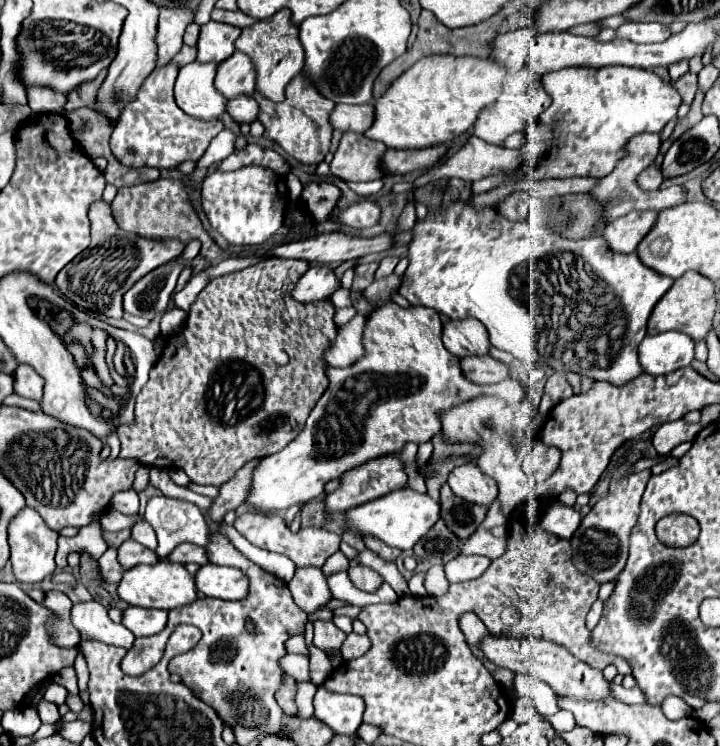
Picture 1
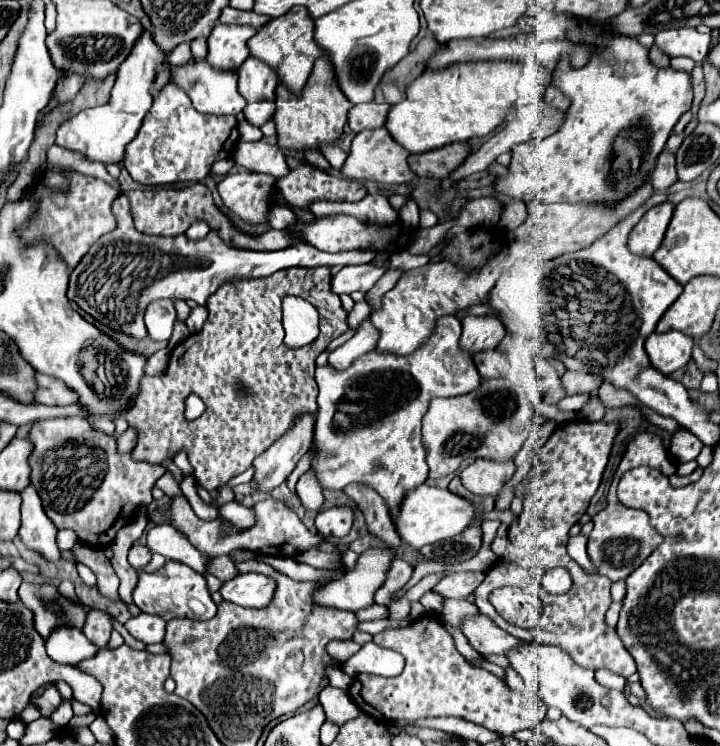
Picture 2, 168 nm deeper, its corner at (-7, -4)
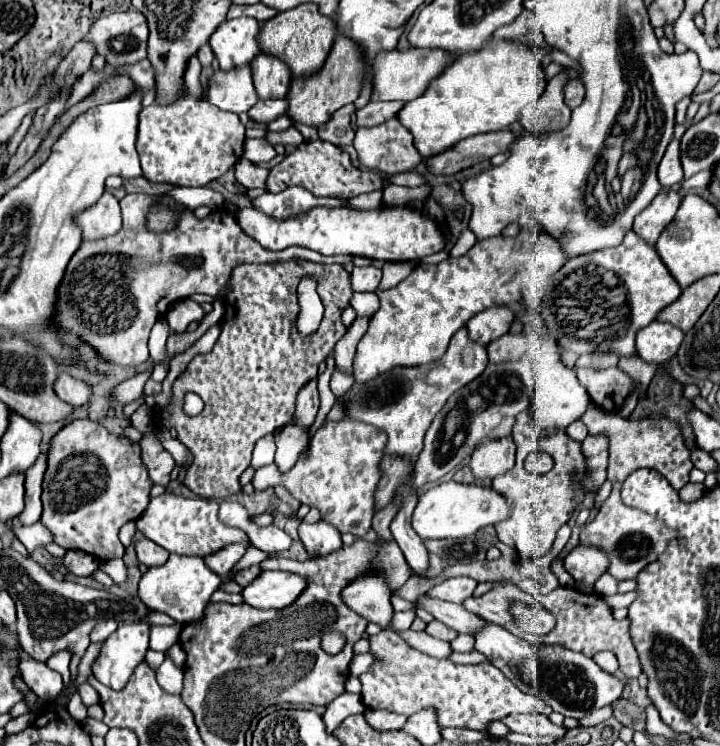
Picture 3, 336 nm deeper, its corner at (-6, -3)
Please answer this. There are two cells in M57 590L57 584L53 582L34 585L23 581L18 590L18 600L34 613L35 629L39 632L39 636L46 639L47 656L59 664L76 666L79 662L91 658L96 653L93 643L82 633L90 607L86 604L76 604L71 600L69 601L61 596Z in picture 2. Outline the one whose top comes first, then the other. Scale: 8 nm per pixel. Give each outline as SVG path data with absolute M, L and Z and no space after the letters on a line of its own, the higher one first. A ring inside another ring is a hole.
M22 582L18 590L18 600L34 613L35 629L39 636L47 640L49 632L58 626L71 626L82 630L90 607L76 604L61 596L57 584L32 584Z
M71 626L53 628L47 636L46 650L51 660L75 666L96 653L95 646L83 635L82 630Z

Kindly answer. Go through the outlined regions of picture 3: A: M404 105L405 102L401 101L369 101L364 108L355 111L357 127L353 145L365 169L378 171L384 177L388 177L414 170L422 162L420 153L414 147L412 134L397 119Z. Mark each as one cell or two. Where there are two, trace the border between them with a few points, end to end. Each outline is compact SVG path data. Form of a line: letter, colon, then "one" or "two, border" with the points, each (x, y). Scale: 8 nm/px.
A: two, border (396, 118), (388, 119), (373, 126), (357, 127)

